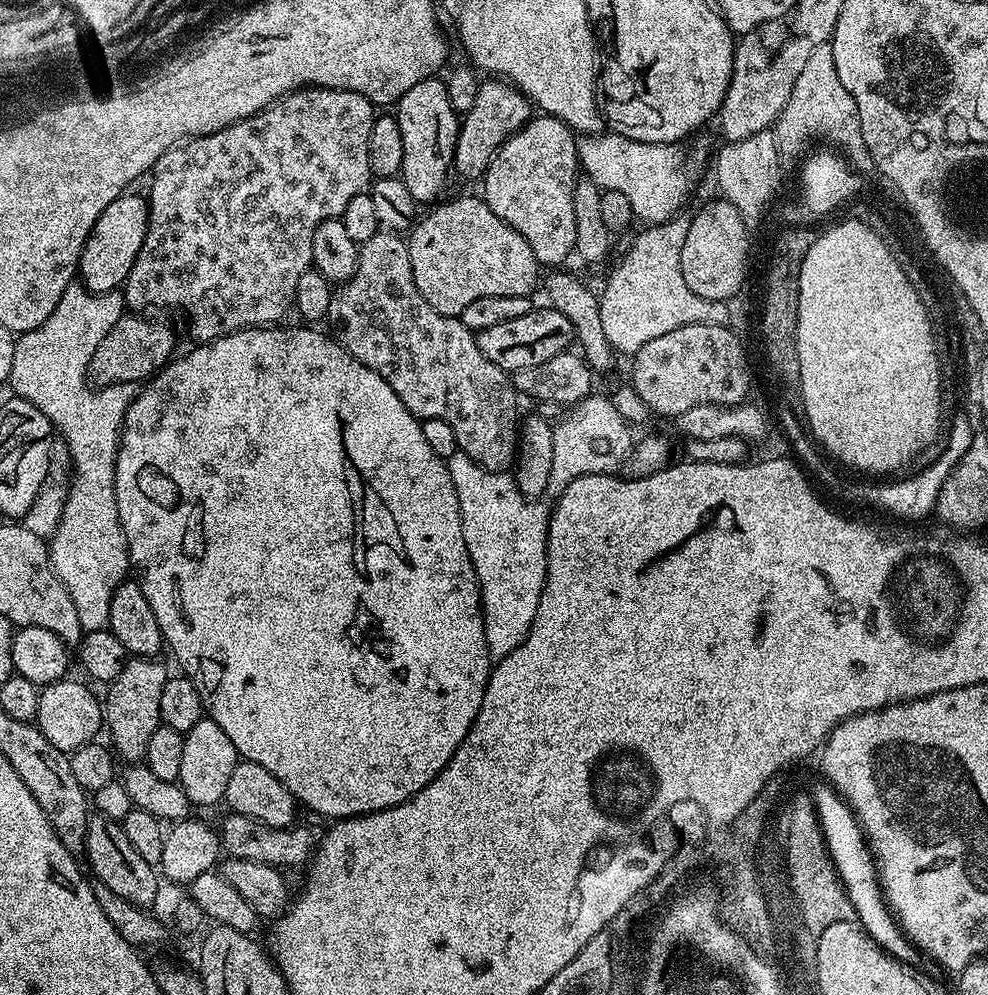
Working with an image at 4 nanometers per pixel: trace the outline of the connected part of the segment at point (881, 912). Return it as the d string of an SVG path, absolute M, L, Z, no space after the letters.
M819 783L810 788L812 806L816 810L816 817L820 820L830 858L856 911L859 927L863 928L871 936L873 942L880 945L895 960L907 959L913 967L923 969L924 960L926 961L925 953L917 945L911 943L907 935L898 927L882 895L876 861L872 859L872 853L868 851L860 823L856 820L854 813L848 809L848 803L833 790L831 784Z

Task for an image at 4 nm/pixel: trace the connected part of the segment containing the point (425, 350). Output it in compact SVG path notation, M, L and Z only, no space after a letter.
M381 230L374 234L374 238L359 245L359 249L358 266L354 270L354 274L345 284L339 285L330 298L330 310L326 317L326 324L329 324L327 327L330 329L331 335L355 360L362 362L362 366L366 366L370 370L374 370L374 374L386 378L386 382L390 382L390 390L394 390L394 394L398 394L398 398L402 398L402 406L406 406L406 410L410 410L410 414L417 420L423 422L430 418L442 418L442 422L450 422L450 430L454 430L454 438L459 451L463 452L465 456L469 456L475 464L482 466L488 472L508 472L517 459L518 437L518 418L516 420L518 392L513 387L509 373L494 366L494 362L490 362L490 358L486 358L486 354L482 354L482 350L478 350L475 335L460 319L438 314L438 310L434 310L434 306L430 306L430 302L426 302L426 298L422 298L418 286L414 286L414 270L410 270L410 250L408 241L403 235L391 230Z

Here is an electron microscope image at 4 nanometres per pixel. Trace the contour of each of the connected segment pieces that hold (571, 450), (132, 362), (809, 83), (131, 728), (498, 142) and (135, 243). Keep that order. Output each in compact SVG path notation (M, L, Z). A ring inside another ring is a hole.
M591 394L569 411L555 425L554 484L563 490L570 481L590 474L612 474L627 460L634 445L633 429L612 408L611 399ZM569 412L572 412L569 414Z
M136 314L120 316L110 333L99 343L89 368L89 377L95 385L147 381L173 357L174 334L171 328L158 322L146 322L144 318Z
M831 43L818 46L811 52L809 61L802 66L802 71L794 82L791 94L794 98L804 98L804 132L812 132L812 136L817 136L821 143L838 144L836 146L839 151L849 160L855 171L867 174L866 172L871 173L875 169L869 148L862 138L858 106L838 79Z
M156 658L125 659L120 673L107 685L108 693L102 696L106 736L108 732L109 738L112 739L111 751L121 761L143 761L151 735L156 728L161 727L162 686L166 686L170 672L169 669L164 669L160 662Z
M488 78L481 83L478 99L469 112L463 113L460 133L456 139L456 153L452 155L455 175L479 181L488 168L488 163L506 141L534 115L534 105L519 88L506 80Z
M121 194L98 214L98 222L90 230L80 252L78 276L85 288L90 292L115 292L128 279L130 266L134 266L134 258L138 250L142 250L142 242L148 229L148 201L143 195Z

